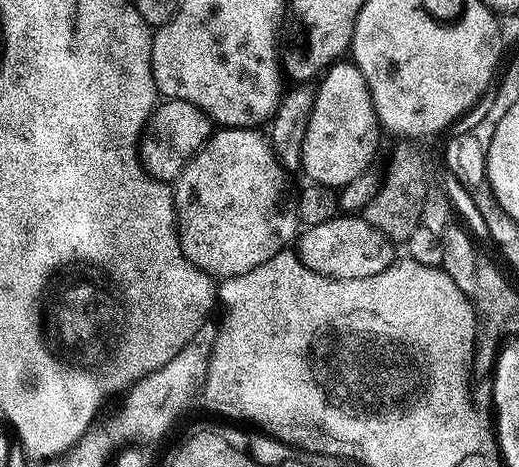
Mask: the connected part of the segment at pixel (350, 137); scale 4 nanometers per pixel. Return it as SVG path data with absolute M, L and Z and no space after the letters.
M339 59L335 61L321 74L314 89L314 102L310 108L310 118L302 148L304 173L307 173L310 176L307 178L316 185L341 187L352 183L352 179L356 179L373 166L370 164L373 163L374 156L378 153L378 133L380 134L378 116L374 110L372 95L368 91L368 83L364 79L364 75L360 75L353 60Z

